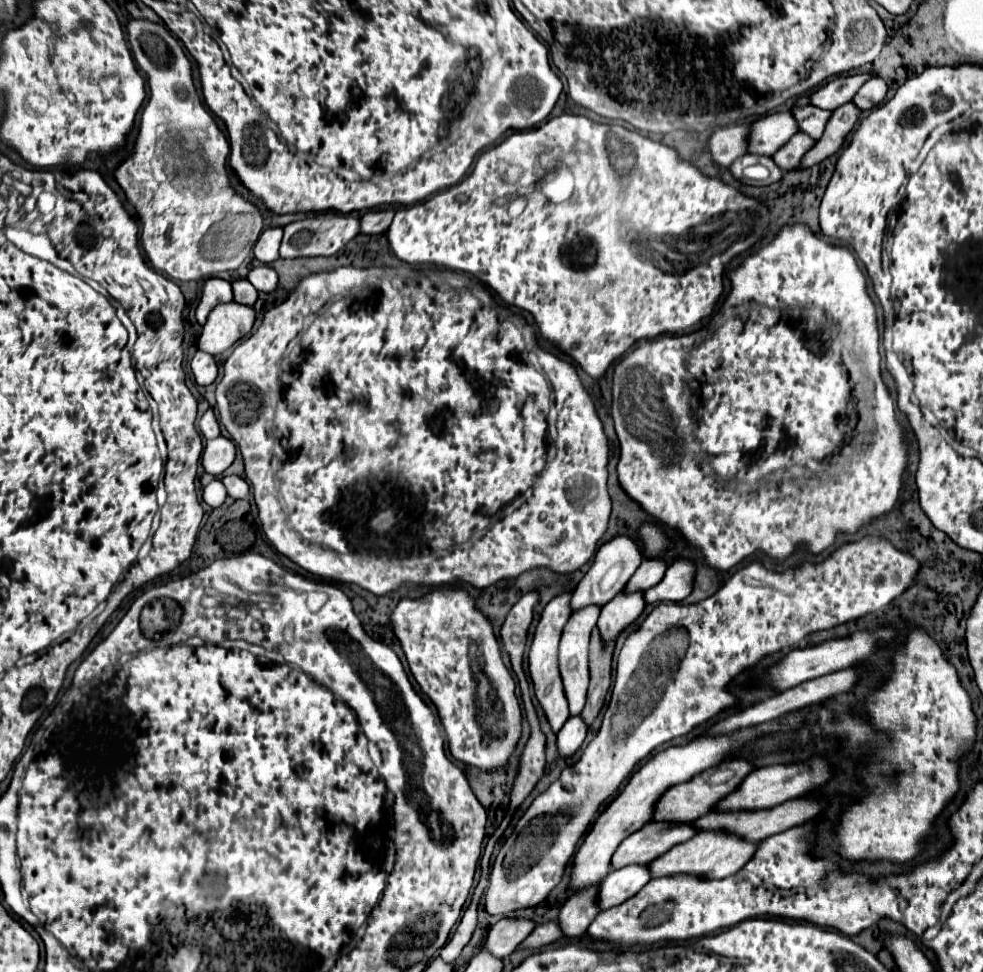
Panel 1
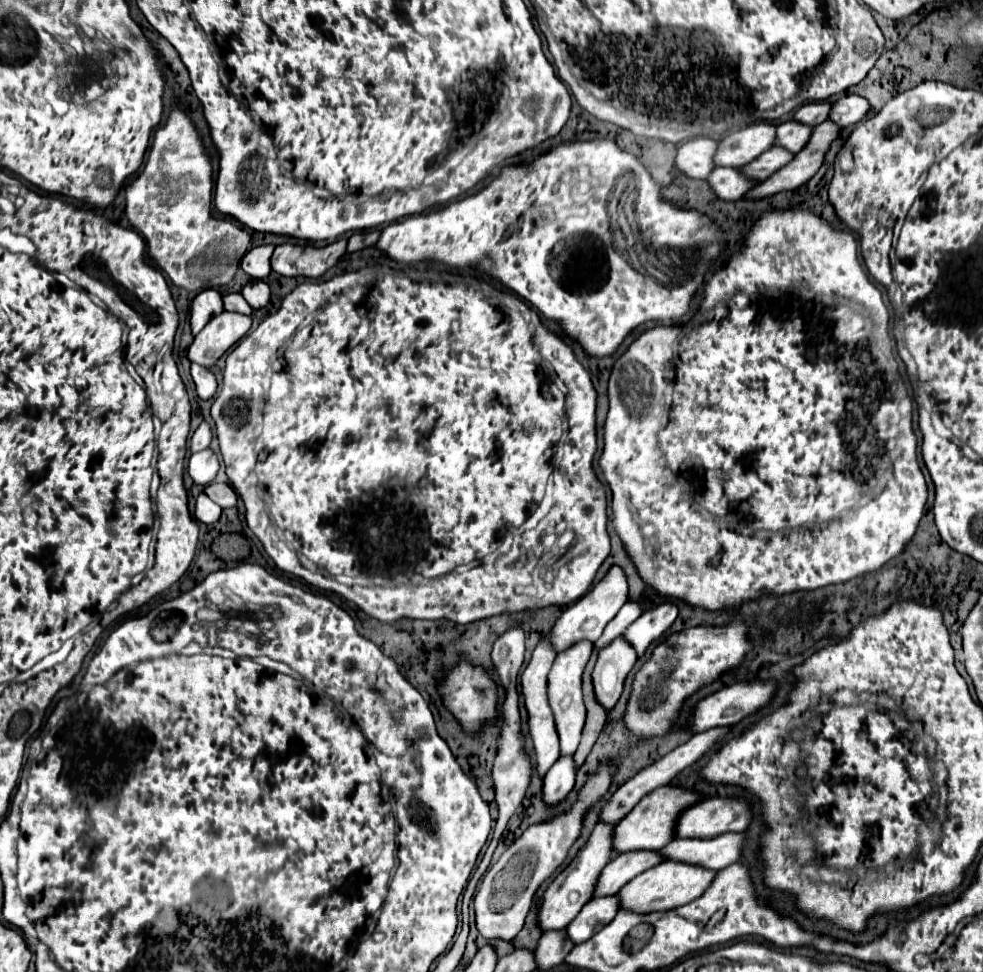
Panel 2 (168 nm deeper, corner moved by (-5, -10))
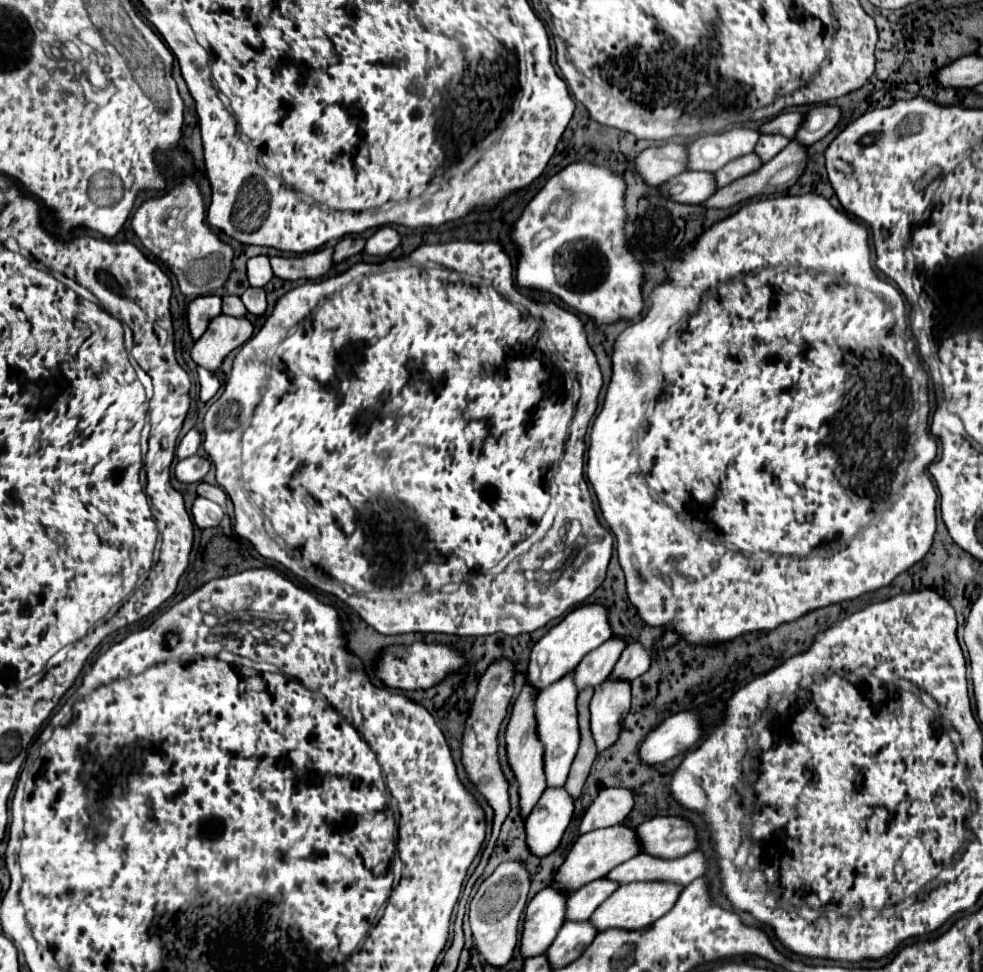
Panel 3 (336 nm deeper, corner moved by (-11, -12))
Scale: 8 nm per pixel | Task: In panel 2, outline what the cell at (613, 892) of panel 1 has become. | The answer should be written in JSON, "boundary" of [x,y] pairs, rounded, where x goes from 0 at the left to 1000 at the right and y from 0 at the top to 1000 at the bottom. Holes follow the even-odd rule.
{"boundary":[[[625,921],[602,925],[580,948],[580,952],[576,954],[576,962],[584,972],[598,968],[604,960],[616,954],[625,945],[627,939],[629,939],[629,925]]]}

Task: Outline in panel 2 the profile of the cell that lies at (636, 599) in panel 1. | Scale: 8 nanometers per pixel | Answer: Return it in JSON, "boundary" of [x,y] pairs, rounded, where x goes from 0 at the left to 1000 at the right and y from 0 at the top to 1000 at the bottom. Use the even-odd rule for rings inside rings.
{"boundary":[[[629,655],[625,664],[610,670],[602,692],[602,703],[604,703],[606,721],[616,731],[621,731],[629,723],[635,711],[637,694],[641,692],[645,682],[647,682],[647,672],[635,659],[635,655]]]}

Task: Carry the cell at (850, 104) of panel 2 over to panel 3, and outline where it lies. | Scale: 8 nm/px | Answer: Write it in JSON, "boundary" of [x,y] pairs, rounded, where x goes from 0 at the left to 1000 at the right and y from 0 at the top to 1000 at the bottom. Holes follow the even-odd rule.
{"boundary":[[[830,108],[818,120],[818,131],[814,131],[814,139],[810,143],[818,149],[828,149],[838,143],[857,122],[857,112],[850,108]]]}

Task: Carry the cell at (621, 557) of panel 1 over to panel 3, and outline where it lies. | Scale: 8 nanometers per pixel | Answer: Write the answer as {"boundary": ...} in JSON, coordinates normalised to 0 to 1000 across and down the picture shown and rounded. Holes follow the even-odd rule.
{"boundary":[[[600,620],[586,624],[543,664],[537,684],[537,703],[541,703],[547,711],[553,709],[557,703],[564,703],[566,699],[580,692],[596,672],[600,672],[621,655],[623,655],[623,645],[619,639],[616,622]]]}

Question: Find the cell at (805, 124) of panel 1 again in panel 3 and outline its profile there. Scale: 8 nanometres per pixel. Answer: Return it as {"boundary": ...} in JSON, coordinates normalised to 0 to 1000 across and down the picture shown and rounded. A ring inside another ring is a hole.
{"boundary":[[[775,139],[775,141],[773,141],[773,147],[769,149],[769,157],[771,157],[775,164],[783,166],[783,164],[789,162],[802,147],[804,147],[804,143],[800,143],[798,139]]]}

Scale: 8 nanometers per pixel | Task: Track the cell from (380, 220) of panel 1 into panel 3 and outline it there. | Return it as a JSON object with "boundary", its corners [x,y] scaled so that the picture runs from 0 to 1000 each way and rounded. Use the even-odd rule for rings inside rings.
{"boundary":[[[362,242],[362,244],[350,244],[344,252],[342,252],[342,258],[340,258],[340,269],[346,271],[350,269],[352,264],[358,264],[362,260],[368,260],[372,252],[372,246],[368,242]]]}

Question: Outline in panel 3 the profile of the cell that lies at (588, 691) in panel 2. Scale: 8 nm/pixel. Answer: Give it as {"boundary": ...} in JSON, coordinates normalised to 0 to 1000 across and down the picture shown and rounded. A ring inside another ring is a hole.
{"boundary":[[[596,707],[594,711],[590,711],[588,715],[588,736],[590,736],[590,771],[588,771],[588,777],[582,785],[582,791],[580,791],[580,797],[578,797],[578,803],[576,803],[576,814],[580,818],[584,818],[584,822],[588,822],[590,814],[592,814],[592,808],[600,795],[600,789],[606,781],[606,762],[602,758],[602,752],[600,752],[600,731],[598,731],[598,725],[600,725],[600,719],[602,719],[602,707]]]}

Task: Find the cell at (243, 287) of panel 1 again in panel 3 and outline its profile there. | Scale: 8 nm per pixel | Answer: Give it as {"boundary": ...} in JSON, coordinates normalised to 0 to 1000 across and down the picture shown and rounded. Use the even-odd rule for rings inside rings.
{"boundary":[[[228,303],[226,306],[226,322],[228,324],[238,324],[238,326],[248,326],[252,320],[250,320],[250,316],[248,316],[244,306]]]}

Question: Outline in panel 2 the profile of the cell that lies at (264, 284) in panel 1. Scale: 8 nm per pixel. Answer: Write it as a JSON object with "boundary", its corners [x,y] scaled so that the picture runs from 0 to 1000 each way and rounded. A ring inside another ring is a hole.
{"boundary":[[[254,289],[244,299],[244,303],[250,308],[252,314],[256,314],[256,318],[267,318],[275,310],[275,295],[269,289]]]}

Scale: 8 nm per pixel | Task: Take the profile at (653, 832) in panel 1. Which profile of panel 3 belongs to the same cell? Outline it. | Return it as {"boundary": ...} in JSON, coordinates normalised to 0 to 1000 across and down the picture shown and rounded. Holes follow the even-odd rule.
{"boundary":[[[610,902],[606,906],[590,913],[588,917],[584,917],[578,927],[578,948],[600,945],[602,939],[606,937],[606,933],[610,933],[629,913],[631,913],[631,908]]]}

